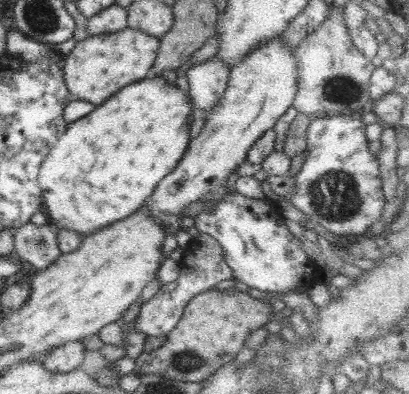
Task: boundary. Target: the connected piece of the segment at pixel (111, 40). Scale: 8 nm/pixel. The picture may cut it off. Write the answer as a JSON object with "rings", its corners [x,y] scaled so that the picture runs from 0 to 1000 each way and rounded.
{"rings":[[[315,66],[296,79],[215,89],[191,104],[169,140],[152,142],[147,155],[164,226],[188,254],[247,266],[298,221],[355,201],[377,162],[389,117],[386,96]]]}

